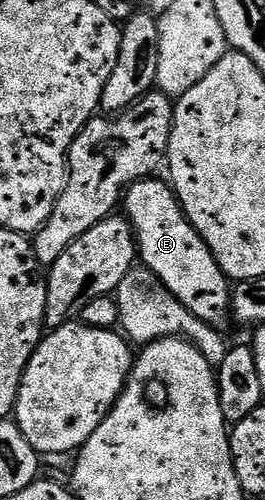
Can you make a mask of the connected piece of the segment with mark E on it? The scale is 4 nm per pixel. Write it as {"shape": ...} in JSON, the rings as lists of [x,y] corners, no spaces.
{"shape":[[[160,177],[143,178],[123,194],[123,214],[128,218],[137,238],[137,252],[143,266],[151,271],[158,283],[201,322],[217,331],[231,322],[233,291],[231,280],[219,268],[215,256],[189,223],[173,187]]]}

